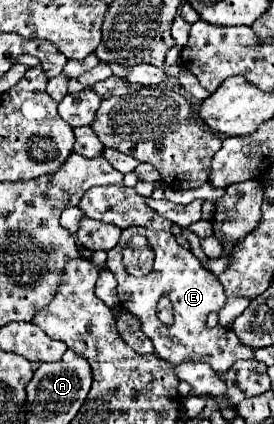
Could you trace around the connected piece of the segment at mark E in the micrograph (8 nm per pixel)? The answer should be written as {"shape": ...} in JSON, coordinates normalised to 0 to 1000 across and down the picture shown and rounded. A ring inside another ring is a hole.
{"shape":[[[474,533],[445,542],[431,580],[416,580],[416,590],[394,594],[387,632],[423,651],[423,665],[431,665],[423,684],[431,684],[445,726],[511,755],[518,783],[555,802],[562,840],[577,840],[584,849],[606,849],[628,858],[657,858],[679,849],[752,854],[759,863],[774,863],[781,877],[825,882],[861,849],[898,849],[927,840],[927,825],[883,816],[843,774],[752,769],[752,745],[781,731],[803,731],[825,717],[810,670],[774,642],[737,632],[730,613],[686,585],[664,585],[642,571],[628,547],[533,542],[504,533]],[[489,552],[526,552],[569,594],[569,627],[526,656],[474,651],[445,623],[445,590]],[[599,693],[620,698],[620,712],[628,712],[628,731],[635,731],[628,764],[591,764],[569,745],[569,717]]]}

